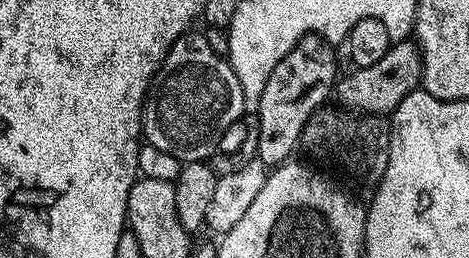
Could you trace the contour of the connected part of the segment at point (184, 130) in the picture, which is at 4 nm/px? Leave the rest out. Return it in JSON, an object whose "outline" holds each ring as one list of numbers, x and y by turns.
{"outline":[[193,33,177,37,149,86,145,109,141,111,144,141,171,152,183,164,208,159,216,151,223,132,246,113,239,76,235,76,226,59,211,52,204,33]]}

